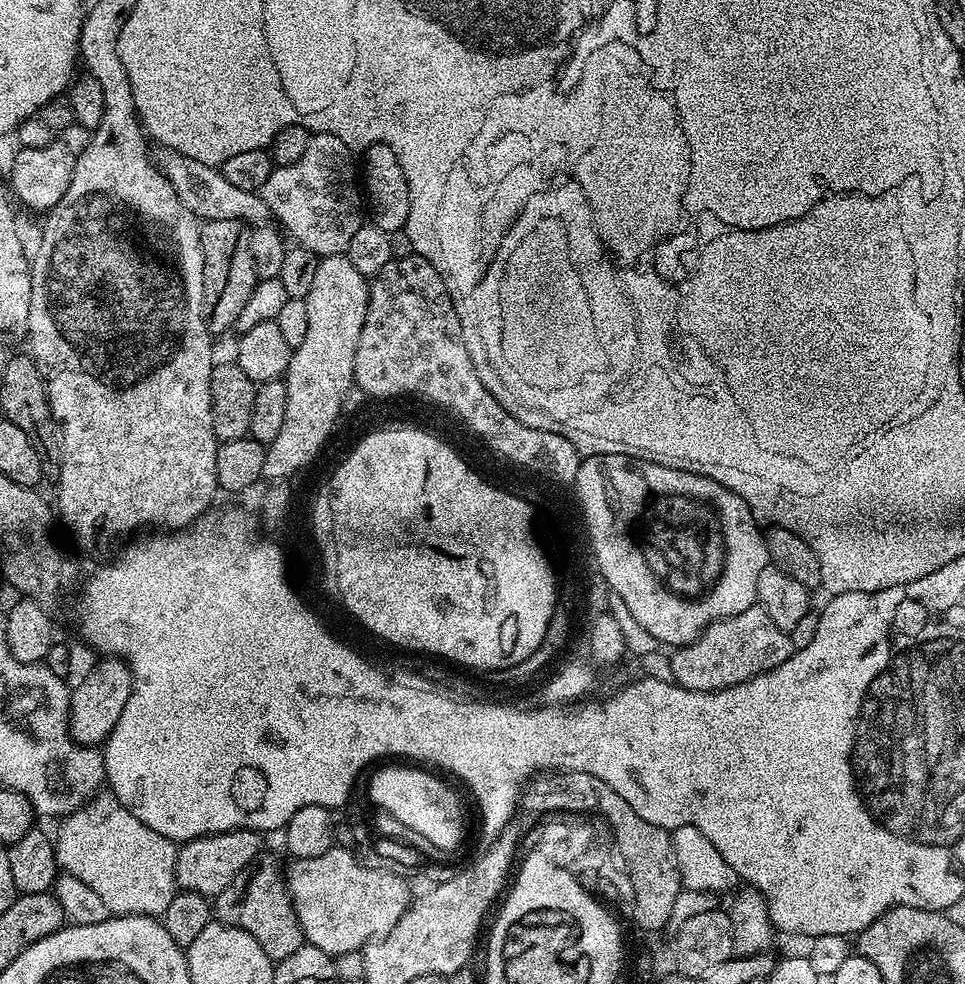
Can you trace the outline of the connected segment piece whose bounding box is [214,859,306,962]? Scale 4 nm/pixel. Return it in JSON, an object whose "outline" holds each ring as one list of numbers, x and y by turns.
{"outline":[[263,860,247,873,248,885,244,888,244,897,237,904,236,884,226,886,226,890,222,890,222,894,215,897,214,916,217,921,244,928,272,961,279,962,290,958,290,954,294,954,294,950,298,950,306,942,304,928,296,914,296,907,292,905,292,893,286,883,285,873,284,876,280,873,280,868,274,861]]}

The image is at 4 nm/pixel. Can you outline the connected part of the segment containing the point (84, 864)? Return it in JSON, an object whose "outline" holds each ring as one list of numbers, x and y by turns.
{"outline":[[97,794,83,807,65,815,62,823,60,837,54,840,59,867,82,878,106,902,109,913,156,918,170,906,177,891,177,845,150,830,132,809,111,794]]}

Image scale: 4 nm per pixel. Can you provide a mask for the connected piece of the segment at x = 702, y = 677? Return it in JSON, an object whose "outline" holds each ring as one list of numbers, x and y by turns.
{"outline":[[759,606,742,608,740,614,712,621,691,644,679,645,671,653,672,680,690,692,720,692,782,666,782,662,791,658,793,651,791,635,774,626,774,622,770,622,768,615]]}

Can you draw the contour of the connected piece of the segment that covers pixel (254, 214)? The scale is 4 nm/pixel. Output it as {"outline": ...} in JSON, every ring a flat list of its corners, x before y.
{"outline":[[172,152,165,164,162,164,164,176,174,186,174,194,186,206,186,210,196,217,197,221,238,220,244,226,264,226,269,223,270,213,266,202,255,192,238,190,238,186,230,186,224,175,215,167,198,162,181,152]]}

